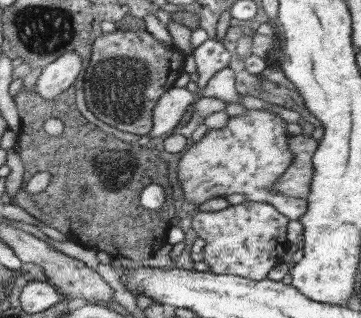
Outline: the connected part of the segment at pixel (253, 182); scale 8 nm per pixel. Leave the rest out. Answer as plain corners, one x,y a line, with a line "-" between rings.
247,109
241,117
227,117
227,124
223,128
207,130
199,142
180,153
177,162
177,175
184,200
199,205
213,197
241,193
249,201
272,205
288,219
300,218
307,207
304,199
270,189
292,160
292,153
286,146
289,134
285,127
287,123
268,110

